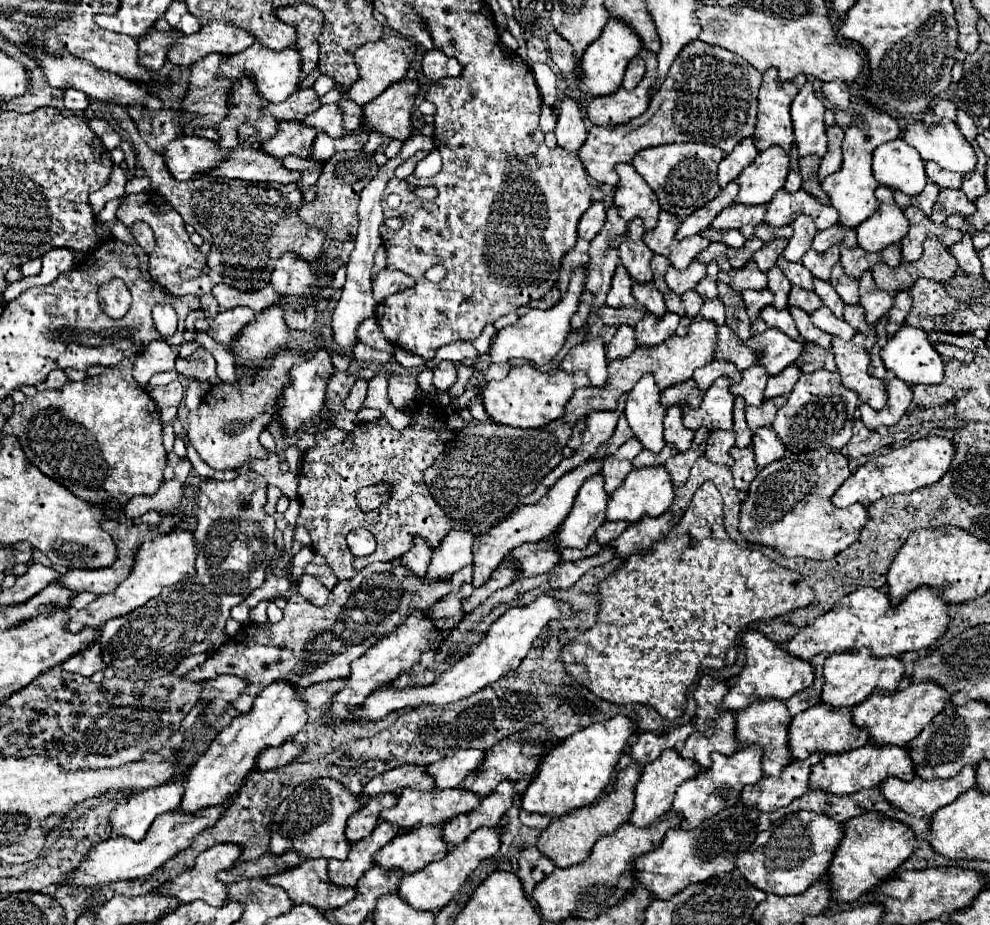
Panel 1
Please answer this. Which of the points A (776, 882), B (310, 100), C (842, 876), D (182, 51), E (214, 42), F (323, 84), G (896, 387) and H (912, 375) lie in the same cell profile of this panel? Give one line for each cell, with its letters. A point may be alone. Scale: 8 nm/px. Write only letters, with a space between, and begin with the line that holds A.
A
B
C
D E
F
G
H

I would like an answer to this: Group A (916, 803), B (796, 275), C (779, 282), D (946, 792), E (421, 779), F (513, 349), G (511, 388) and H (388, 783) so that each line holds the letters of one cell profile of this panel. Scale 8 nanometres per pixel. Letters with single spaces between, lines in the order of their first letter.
A D
B
C
E H
F
G

